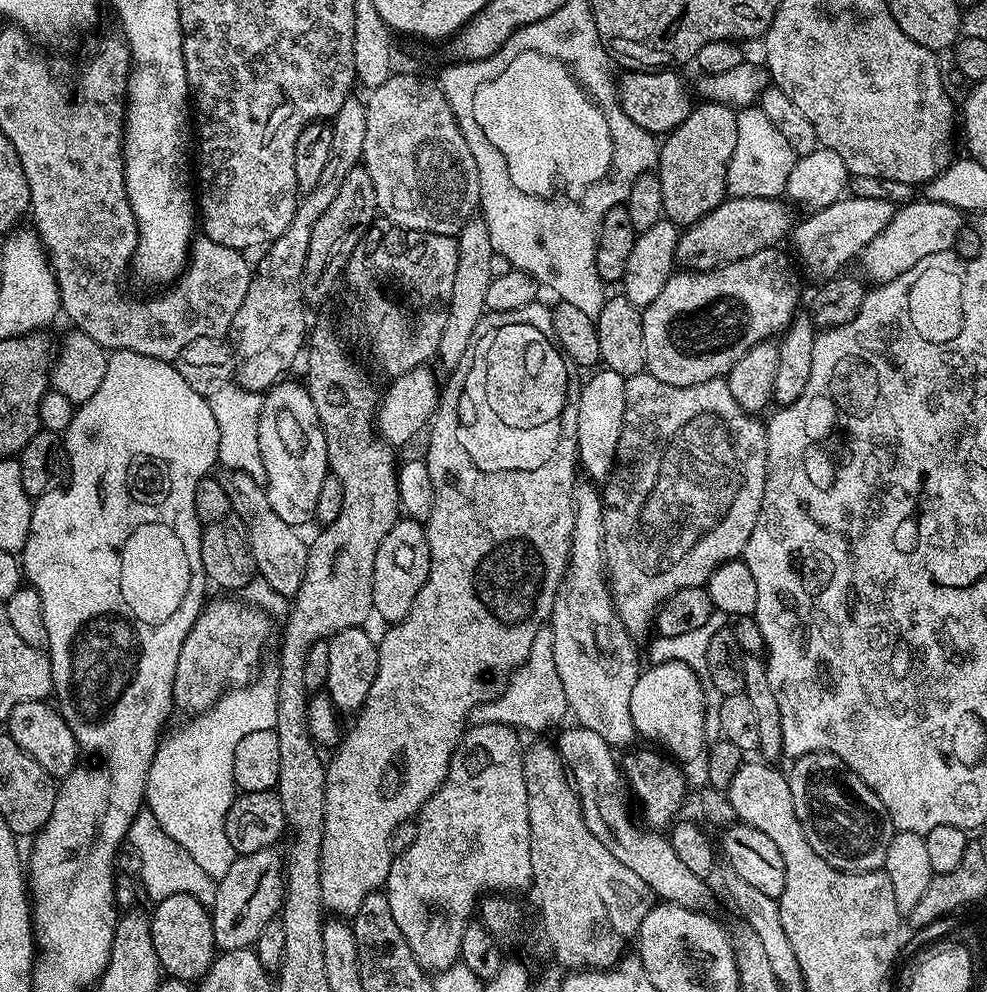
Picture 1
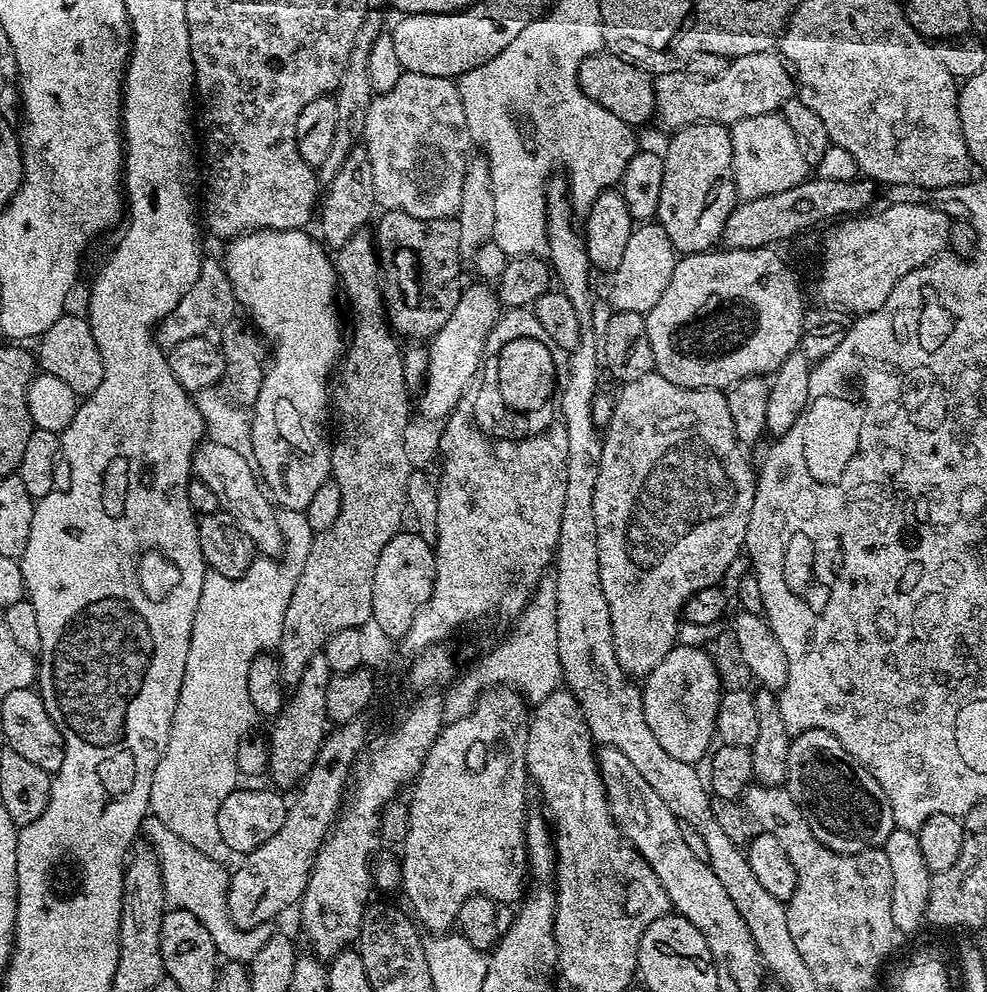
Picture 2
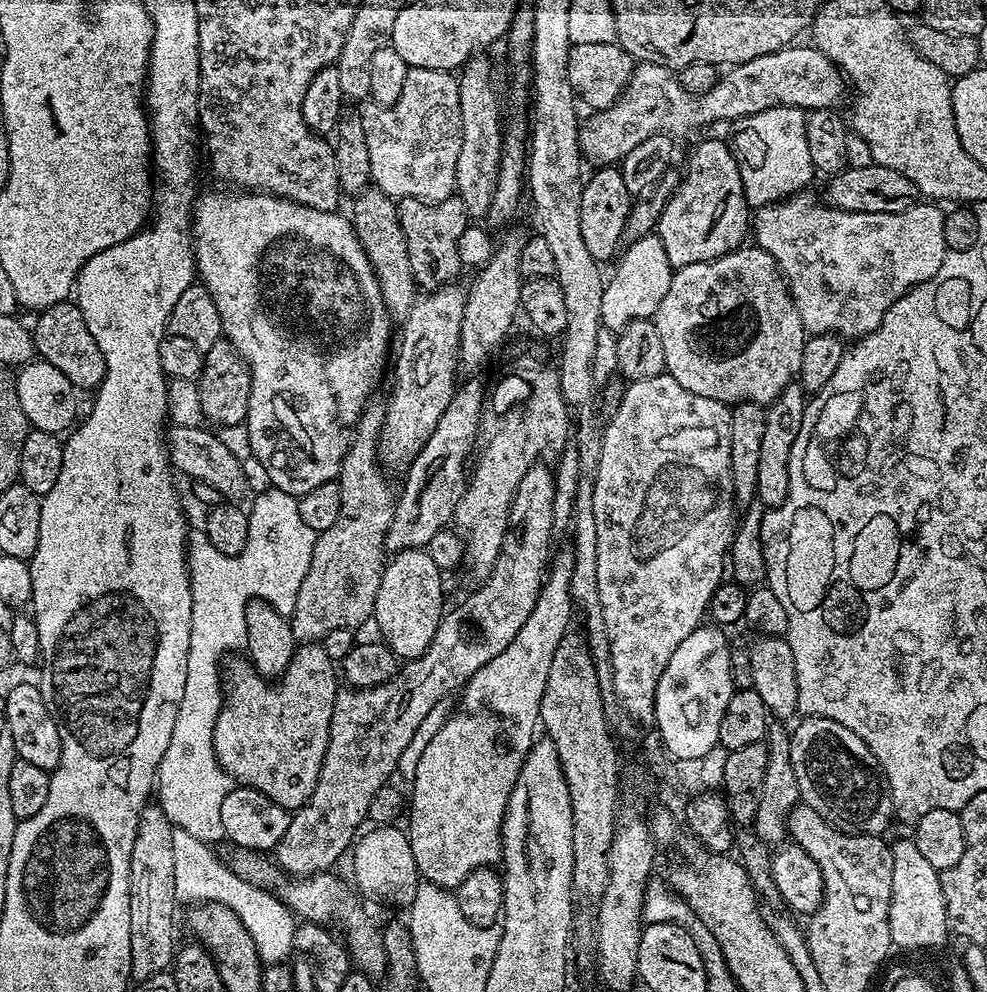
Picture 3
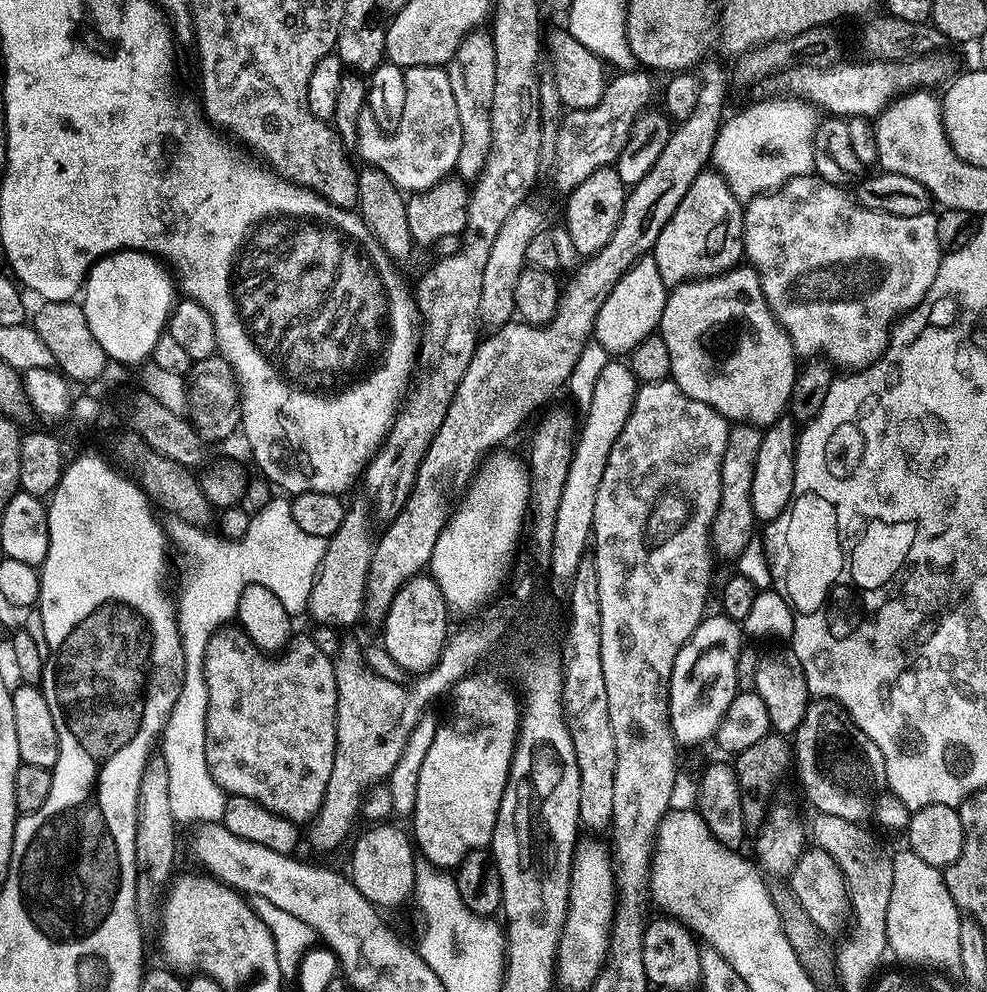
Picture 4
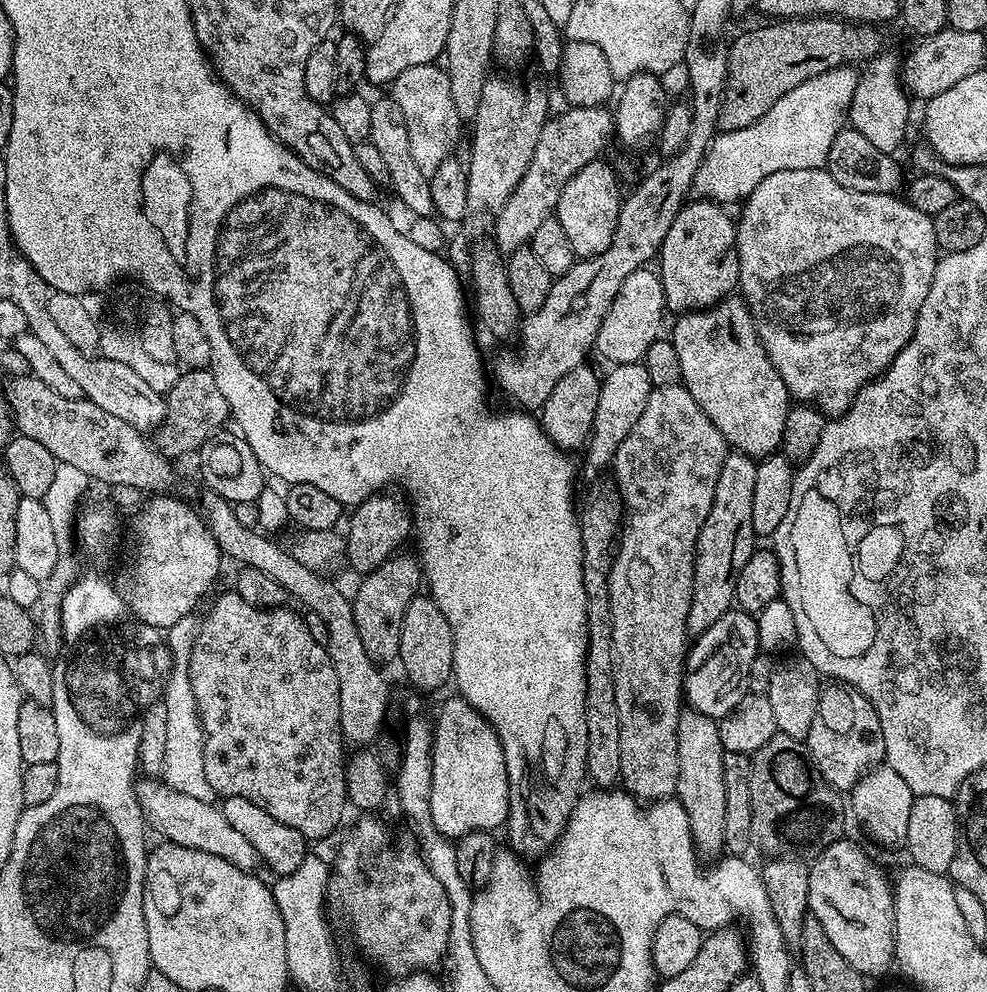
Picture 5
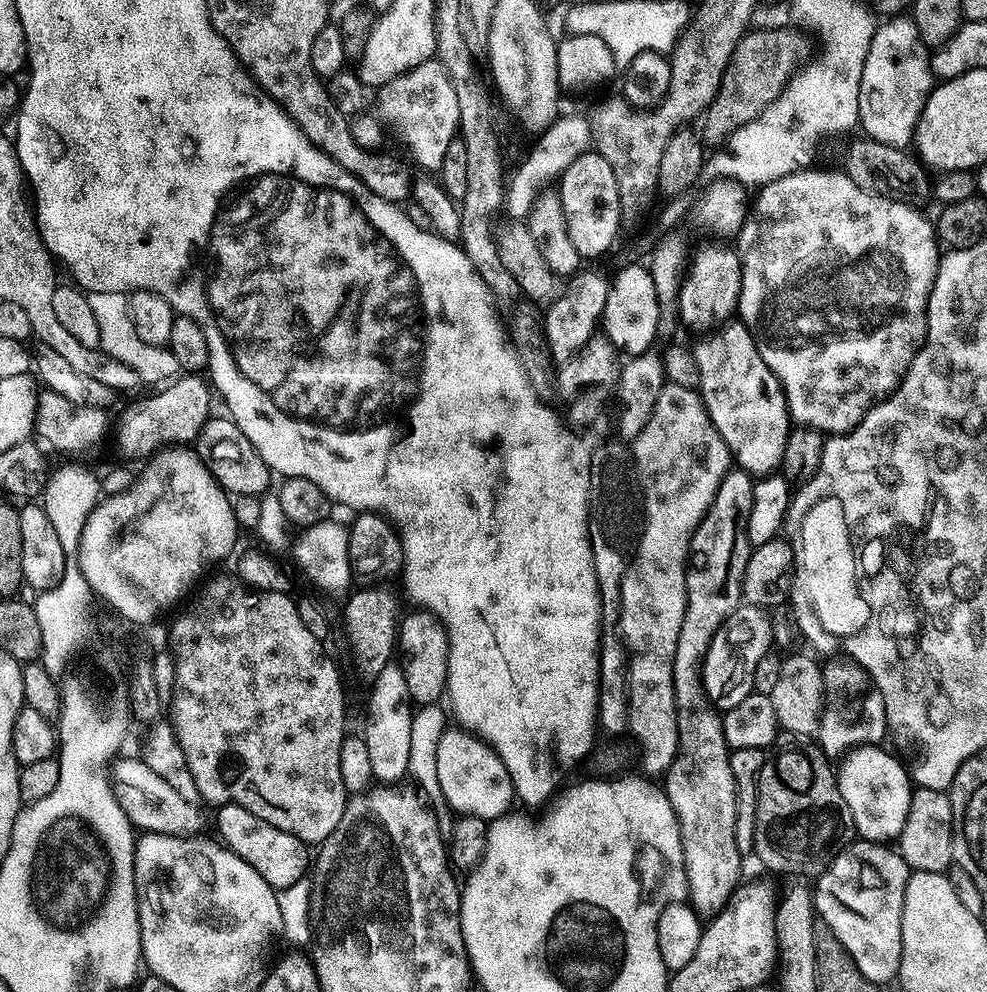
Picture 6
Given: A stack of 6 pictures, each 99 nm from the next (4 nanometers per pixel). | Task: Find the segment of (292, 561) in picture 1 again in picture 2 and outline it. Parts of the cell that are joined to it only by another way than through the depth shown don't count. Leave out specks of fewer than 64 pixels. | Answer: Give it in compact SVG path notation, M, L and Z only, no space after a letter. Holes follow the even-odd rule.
M205 439L192 455L192 474L195 479L206 482L206 486L210 486L214 494L218 494L222 511L230 514L230 518L234 518L234 522L238 522L238 526L246 530L260 556L276 558L283 553L284 535L278 526L277 509L253 461L242 458L242 454L230 450L227 446L218 446L218 442Z

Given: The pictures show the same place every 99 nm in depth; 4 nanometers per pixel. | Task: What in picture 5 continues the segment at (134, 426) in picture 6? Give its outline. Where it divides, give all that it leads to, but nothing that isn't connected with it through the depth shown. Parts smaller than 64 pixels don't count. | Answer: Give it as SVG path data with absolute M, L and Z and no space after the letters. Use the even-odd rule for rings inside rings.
M202 368L181 371L176 385L166 394L166 403L168 409L163 424L154 433L154 444L169 458L195 453L213 432L225 427L224 419L227 421L230 416L226 398L222 398L222 390L218 390L218 382L211 371Z

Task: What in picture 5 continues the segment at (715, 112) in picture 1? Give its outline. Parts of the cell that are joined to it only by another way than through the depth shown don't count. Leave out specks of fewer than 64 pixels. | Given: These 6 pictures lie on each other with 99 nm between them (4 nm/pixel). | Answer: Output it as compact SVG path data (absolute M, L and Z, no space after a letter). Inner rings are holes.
M692 198L670 222L658 253L658 275L669 309L699 310L717 304L737 287L740 259L736 253L737 221L723 212L711 198Z

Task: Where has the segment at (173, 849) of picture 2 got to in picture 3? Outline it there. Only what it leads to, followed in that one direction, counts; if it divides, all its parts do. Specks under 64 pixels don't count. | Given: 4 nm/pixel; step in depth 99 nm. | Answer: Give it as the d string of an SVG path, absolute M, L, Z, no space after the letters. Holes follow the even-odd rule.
M173 828L172 834L174 836L174 894L177 901L184 906L227 904L230 910L234 910L234 914L238 914L242 918L246 917L248 929L254 938L261 961L265 965L285 963L289 959L287 956L293 955L294 934L298 927L297 921L289 912L287 906L282 901L277 900L271 891L255 888L253 884L235 879L232 875L232 869L228 867L227 863L223 859L219 860L212 853L213 849L198 838L194 838L194 834L186 834L186 830L181 828Z

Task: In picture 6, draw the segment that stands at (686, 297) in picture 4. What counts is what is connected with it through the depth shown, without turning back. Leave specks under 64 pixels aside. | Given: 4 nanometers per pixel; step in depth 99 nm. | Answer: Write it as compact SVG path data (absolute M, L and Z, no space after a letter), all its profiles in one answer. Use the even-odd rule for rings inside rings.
M729 322L701 340L704 341L694 348L700 371L700 399L704 401L718 434L726 442L735 467L753 478L773 475L782 462L790 431L788 404L784 400L784 391L780 389L778 378L768 369L766 362L762 362L762 354L758 354L752 335L742 323Z

